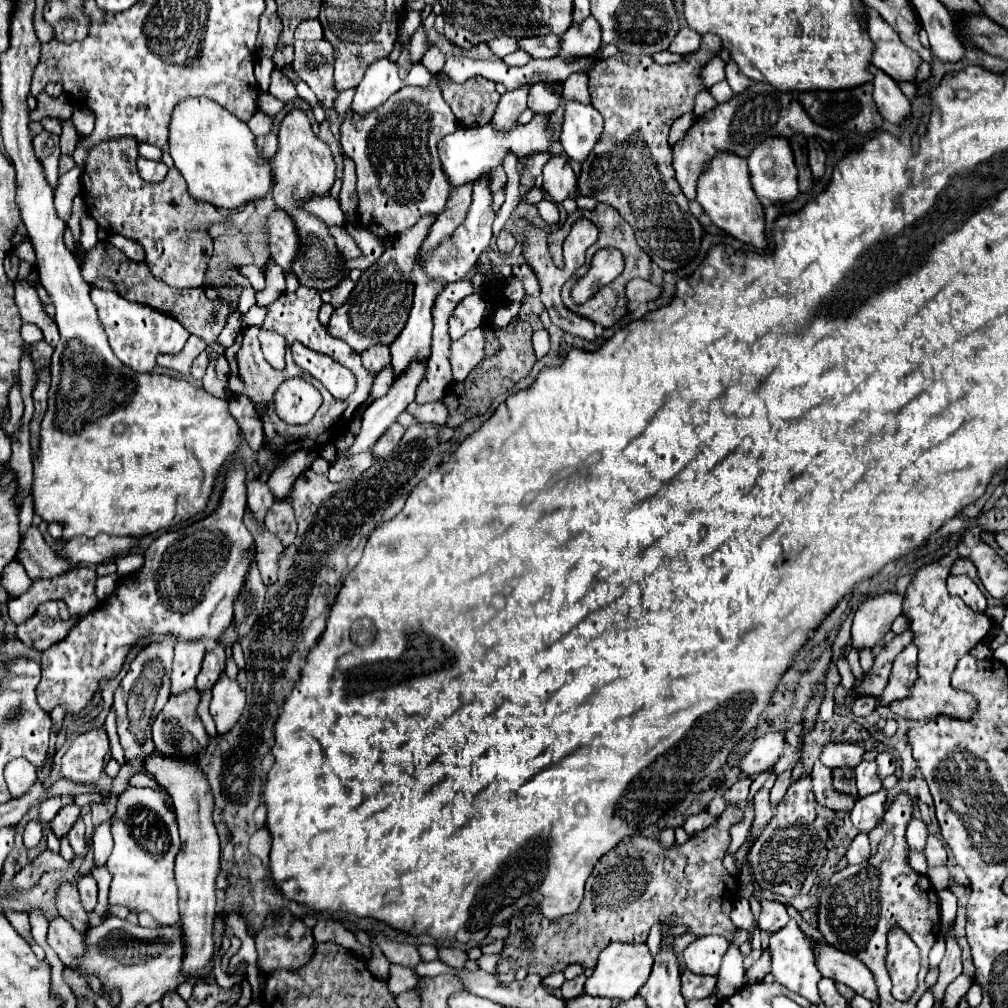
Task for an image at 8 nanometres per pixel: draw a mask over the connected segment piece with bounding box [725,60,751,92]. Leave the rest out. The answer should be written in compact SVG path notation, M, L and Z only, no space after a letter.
M733 60L725 64L725 76L727 76L727 84L731 86L733 92L743 92L751 84L751 80L739 72L739 68Z

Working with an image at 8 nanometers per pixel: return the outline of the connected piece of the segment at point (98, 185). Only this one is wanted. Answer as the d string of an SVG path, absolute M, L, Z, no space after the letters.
M135 138L105 140L91 148L81 176L87 212L109 232L123 234L141 244L145 250L145 262L155 278L175 288L203 286L205 270L213 252L209 226L223 222L221 214L211 204L189 196L187 184L175 166L169 168L161 182L153 184L143 180L135 166L137 156Z

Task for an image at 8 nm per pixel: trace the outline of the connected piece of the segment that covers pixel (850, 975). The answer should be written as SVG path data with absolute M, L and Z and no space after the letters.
M811 938L811 948L815 954L815 964L825 978L847 984L857 994L865 996L871 1002L877 1002L877 988L871 972L861 964L859 958L841 952L839 948Z

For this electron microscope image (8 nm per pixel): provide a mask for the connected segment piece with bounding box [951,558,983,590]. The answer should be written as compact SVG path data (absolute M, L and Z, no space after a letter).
M967 558L957 560L957 562L953 564L953 568L951 568L951 574L965 574L965 576L969 576L969 578L983 590L983 584L981 584L981 580L979 580L979 576L977 576L977 568L975 568L975 564L973 564L971 560L967 560Z

